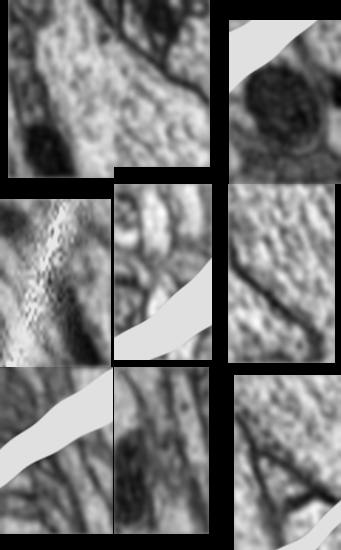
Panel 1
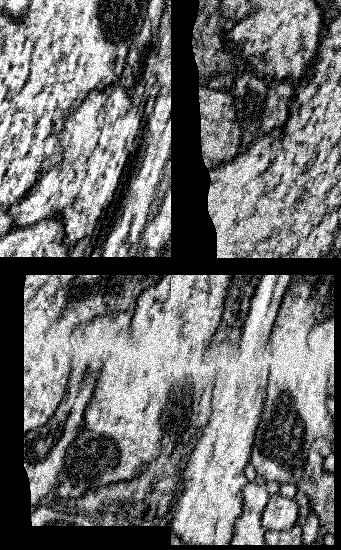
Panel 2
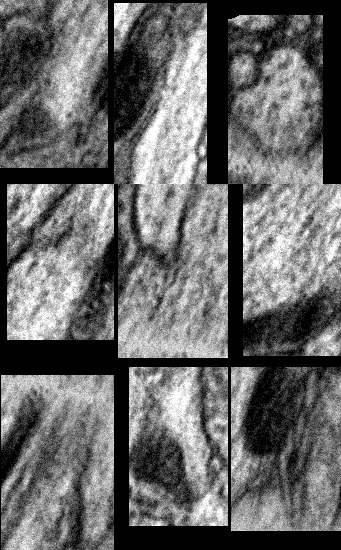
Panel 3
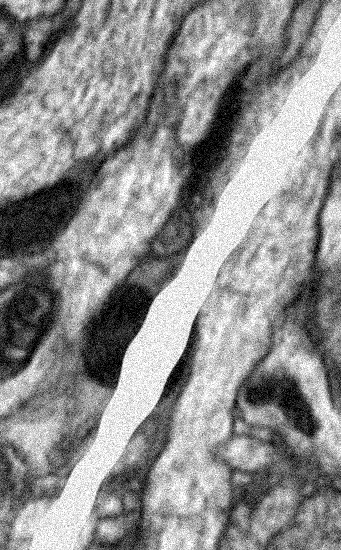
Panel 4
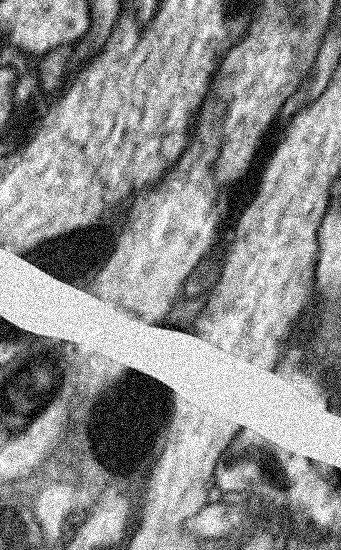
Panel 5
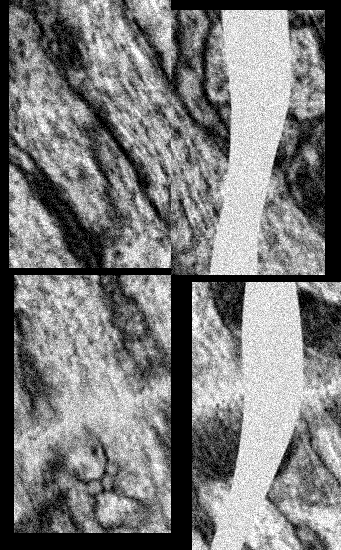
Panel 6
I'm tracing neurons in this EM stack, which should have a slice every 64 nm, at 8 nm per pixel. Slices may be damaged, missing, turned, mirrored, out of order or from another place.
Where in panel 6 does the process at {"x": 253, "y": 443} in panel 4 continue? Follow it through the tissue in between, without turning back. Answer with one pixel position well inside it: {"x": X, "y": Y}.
{"x": 113, "y": 508}

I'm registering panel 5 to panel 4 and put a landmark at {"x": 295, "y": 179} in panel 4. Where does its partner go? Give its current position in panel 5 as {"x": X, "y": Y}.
{"x": 293, "y": 194}

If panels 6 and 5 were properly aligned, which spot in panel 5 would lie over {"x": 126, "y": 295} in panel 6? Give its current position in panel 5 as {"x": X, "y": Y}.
{"x": 208, "y": 254}

